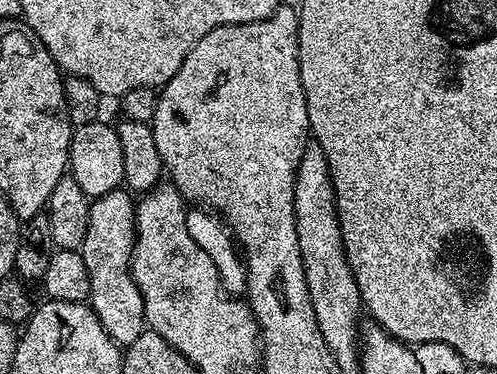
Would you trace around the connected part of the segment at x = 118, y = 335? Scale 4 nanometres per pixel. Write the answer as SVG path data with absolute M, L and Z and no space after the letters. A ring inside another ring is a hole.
M126 189L94 196L90 200L88 228L81 248L85 269L89 269L89 305L93 313L97 313L97 321L101 321L105 333L109 333L109 337L113 337L113 341L123 349L133 345L133 341L137 341L137 337L148 330L145 301L137 281L131 276L136 206L132 192Z

